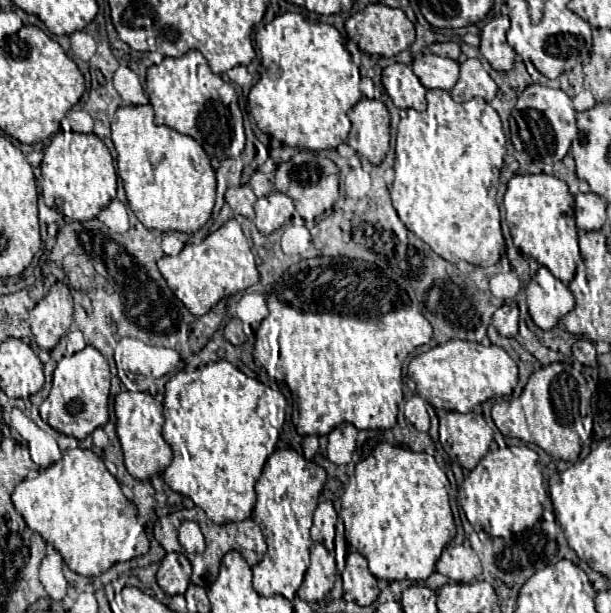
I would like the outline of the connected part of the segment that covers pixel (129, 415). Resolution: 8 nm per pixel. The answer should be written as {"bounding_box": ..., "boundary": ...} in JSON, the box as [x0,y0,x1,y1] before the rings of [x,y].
{"bounding_box":[115,391,171,481],"boundary":[[[123,391],[115,399],[115,415],[117,415],[117,435],[125,455],[125,467],[131,477],[139,481],[147,481],[159,473],[163,473],[171,463],[171,447],[163,439],[163,407],[149,393],[131,393]]]}

